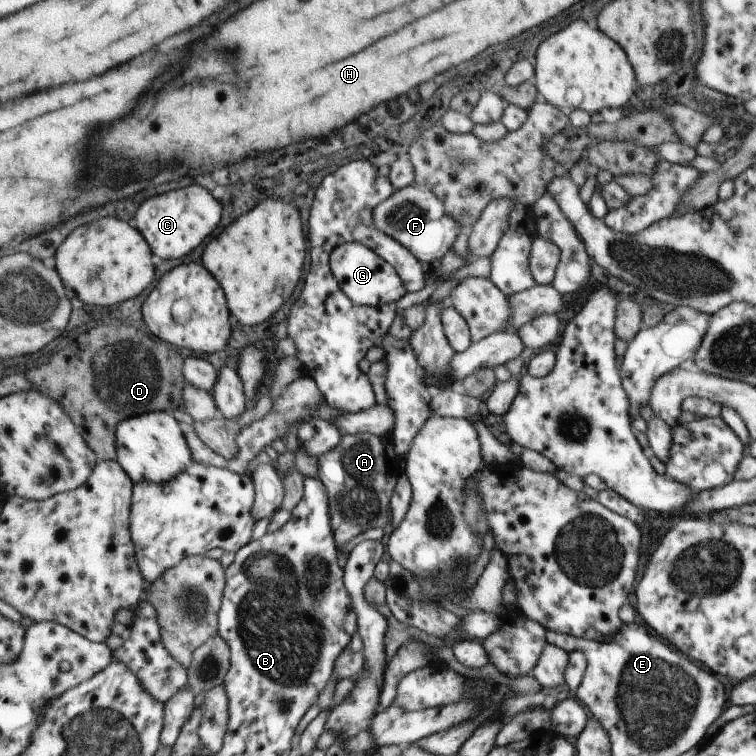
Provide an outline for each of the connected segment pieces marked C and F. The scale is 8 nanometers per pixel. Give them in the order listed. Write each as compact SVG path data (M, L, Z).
M203 186L179 188L155 198L149 198L137 210L137 228L145 234L145 240L152 246L154 254L163 260L179 260L191 254L195 248L205 244L205 240L221 224L223 206L221 202Z
M414 184L395 189L391 198L385 198L376 206L372 218L377 230L388 234L389 238L396 239L405 250L412 252L427 265L443 257L451 249L455 234L462 230L460 222L444 209L443 200L438 199L432 191L426 191Z

